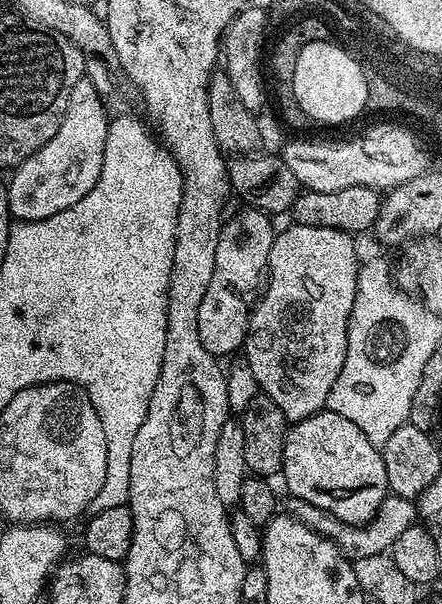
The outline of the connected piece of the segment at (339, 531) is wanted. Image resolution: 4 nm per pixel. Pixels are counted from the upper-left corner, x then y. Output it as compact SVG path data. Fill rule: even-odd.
M392 494L385 497L384 502L382 502L380 509L372 520L362 525L347 524L341 519L335 518L334 515L327 514L325 510L312 506L309 502L303 502L302 499L290 497L287 502L286 511L290 515L294 515L297 520L300 520L309 528L315 529L321 536L327 537L342 550L350 561L367 558L368 555L372 554L386 553L389 549L392 549L395 539L399 538L400 534L409 529L413 523L416 523L419 516L414 501Z

